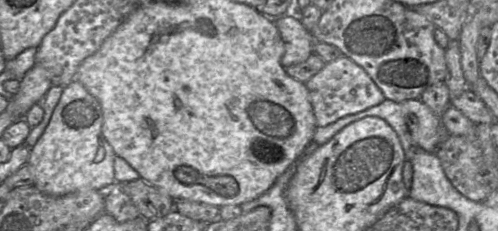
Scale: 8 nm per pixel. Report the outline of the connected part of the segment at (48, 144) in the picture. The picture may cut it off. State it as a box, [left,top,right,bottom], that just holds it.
[28,79,116,196]

